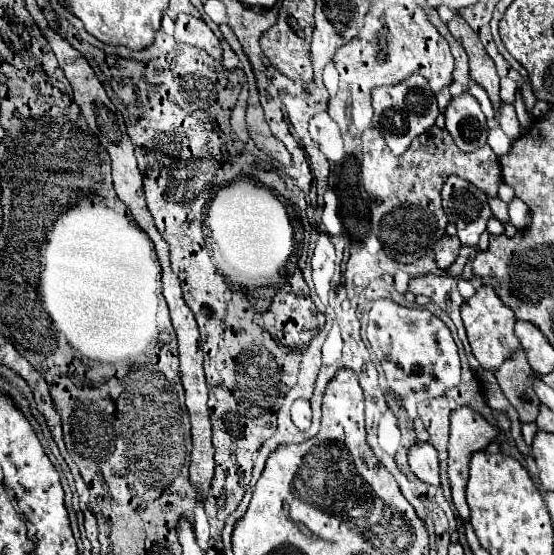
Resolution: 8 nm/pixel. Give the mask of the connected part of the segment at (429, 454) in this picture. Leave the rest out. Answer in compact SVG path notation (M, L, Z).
M417 443L409 451L411 471L427 485L439 487L439 459L429 443Z

